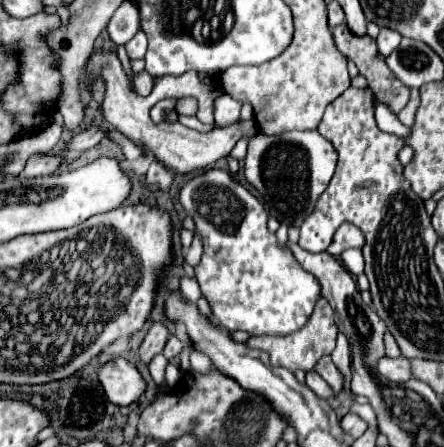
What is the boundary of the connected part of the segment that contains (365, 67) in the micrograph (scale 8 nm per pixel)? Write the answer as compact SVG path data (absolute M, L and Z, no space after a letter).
M346 23L336 27L336 31L332 31L332 33L334 33L336 47L348 59L352 59L356 63L360 75L366 77L368 85L374 91L376 101L388 103L394 113L398 113L398 103L400 103L400 109L404 109L404 105L410 99L410 89L400 79L396 79L394 73L388 69L386 59L378 53L376 41L370 39L368 35L354 37L348 31Z

